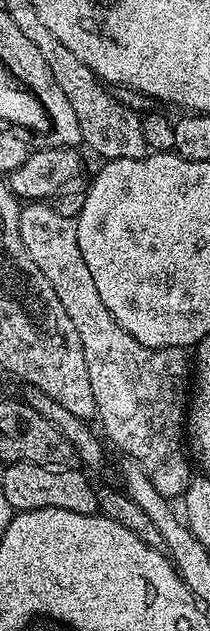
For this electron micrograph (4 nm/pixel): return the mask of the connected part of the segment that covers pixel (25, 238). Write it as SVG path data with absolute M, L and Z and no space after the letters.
M28 203L20 210L18 231L22 235L22 243L26 243L26 251L30 251L30 259L38 263L38 271L50 279L54 291L58 291L58 299L62 299L62 307L66 307L66 315L74 322L78 331L78 339L82 339L82 347L86 355L86 367L90 371L91 400L96 401L96 413L104 424L103 436L113 441L133 462L144 469L151 483L167 499L183 498L188 485L194 478L192 465L184 454L186 449L186 406L190 401L190 357L183 348L147 349L138 343L110 315L106 303L102 303L102 295L98 295L98 287L94 285L94 275L90 275L90 267L86 267L86 259L78 247L78 231L73 218L58 215L58 211L48 203Z

